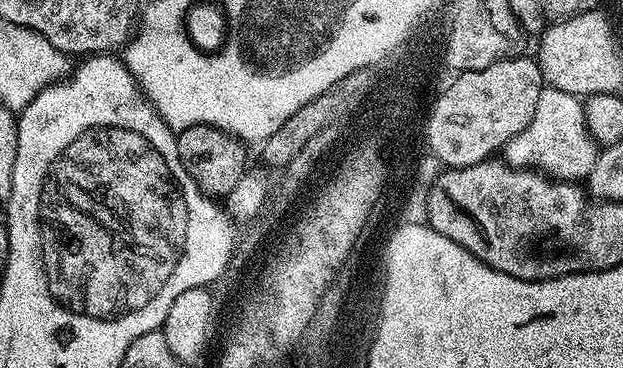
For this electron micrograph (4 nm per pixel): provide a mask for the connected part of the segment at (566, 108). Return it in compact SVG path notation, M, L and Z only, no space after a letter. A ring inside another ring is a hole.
M544 86L534 117L507 142L501 155L516 169L538 169L555 181L583 181L593 169L597 145L583 120L583 103L578 94Z

